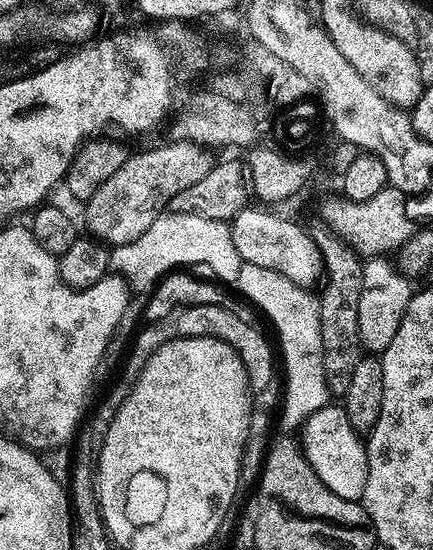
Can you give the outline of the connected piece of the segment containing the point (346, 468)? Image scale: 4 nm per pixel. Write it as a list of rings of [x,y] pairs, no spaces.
[[[339,403],[322,405],[301,426],[301,448],[313,471],[341,499],[359,501],[367,482],[367,446],[364,438],[349,423],[349,415]]]

